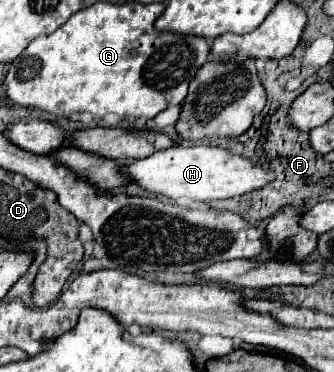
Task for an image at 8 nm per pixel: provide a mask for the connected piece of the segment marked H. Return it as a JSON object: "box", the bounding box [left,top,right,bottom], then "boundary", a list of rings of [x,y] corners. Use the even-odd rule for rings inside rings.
{"box":[121,145,275,201],"boundary":[[[195,145],[195,147],[171,147],[165,151],[157,151],[155,155],[149,155],[147,159],[131,161],[129,167],[121,167],[123,173],[129,173],[129,177],[139,183],[143,189],[163,195],[171,201],[177,201],[181,197],[189,197],[193,201],[207,201],[207,199],[227,199],[251,193],[255,189],[265,187],[275,179],[275,173],[251,163],[247,157],[239,157],[229,153],[221,147],[209,147],[209,145]]]}

